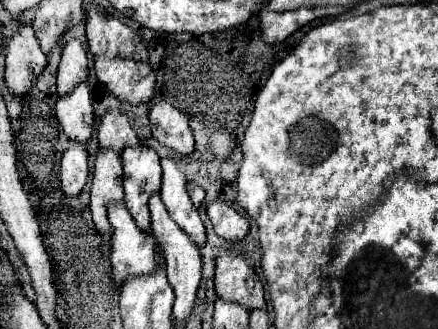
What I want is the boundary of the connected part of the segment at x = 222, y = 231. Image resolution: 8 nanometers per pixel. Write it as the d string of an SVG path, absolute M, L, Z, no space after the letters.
M215 201L209 205L207 215L213 223L213 229L217 233L217 237L229 241L229 243L237 243L241 241L247 231L249 231L249 221L245 217L241 217L231 205L227 205L225 201Z

